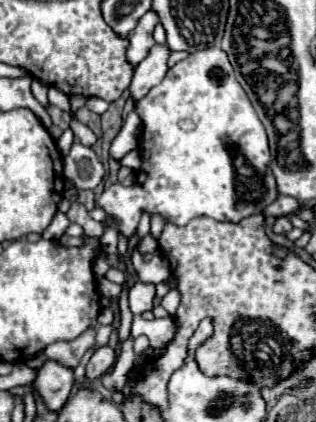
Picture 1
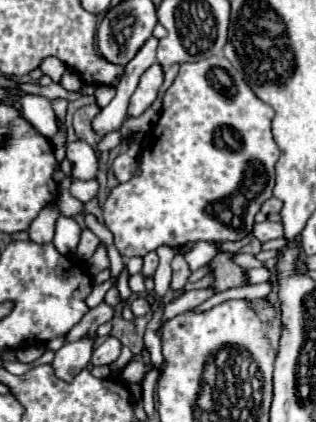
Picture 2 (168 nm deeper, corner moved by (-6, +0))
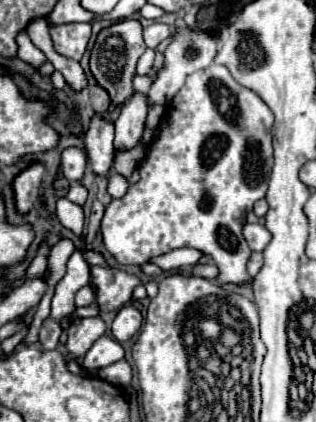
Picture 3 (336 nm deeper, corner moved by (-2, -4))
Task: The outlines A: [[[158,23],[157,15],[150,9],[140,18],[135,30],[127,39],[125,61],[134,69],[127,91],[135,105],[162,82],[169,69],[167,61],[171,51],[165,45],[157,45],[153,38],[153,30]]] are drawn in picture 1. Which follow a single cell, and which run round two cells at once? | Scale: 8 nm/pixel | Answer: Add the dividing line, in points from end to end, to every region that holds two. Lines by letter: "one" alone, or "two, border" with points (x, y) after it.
A: two, border (156, 45), (145, 57), (134, 69)

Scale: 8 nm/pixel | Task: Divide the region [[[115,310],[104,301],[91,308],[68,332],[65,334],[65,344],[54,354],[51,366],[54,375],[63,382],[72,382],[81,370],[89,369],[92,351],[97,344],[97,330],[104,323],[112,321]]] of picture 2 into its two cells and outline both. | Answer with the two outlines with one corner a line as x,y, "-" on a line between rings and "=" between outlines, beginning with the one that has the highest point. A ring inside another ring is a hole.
104,301
98,306
91,308
82,320
68,334
65,334
65,343
77,342
78,339
82,338
97,338
96,331
99,326
112,321
114,312
113,307
105,304
=
82,338
77,342
65,343
54,354
51,363
54,375
63,382
72,382
81,370
90,368
95,344
97,344
97,338

